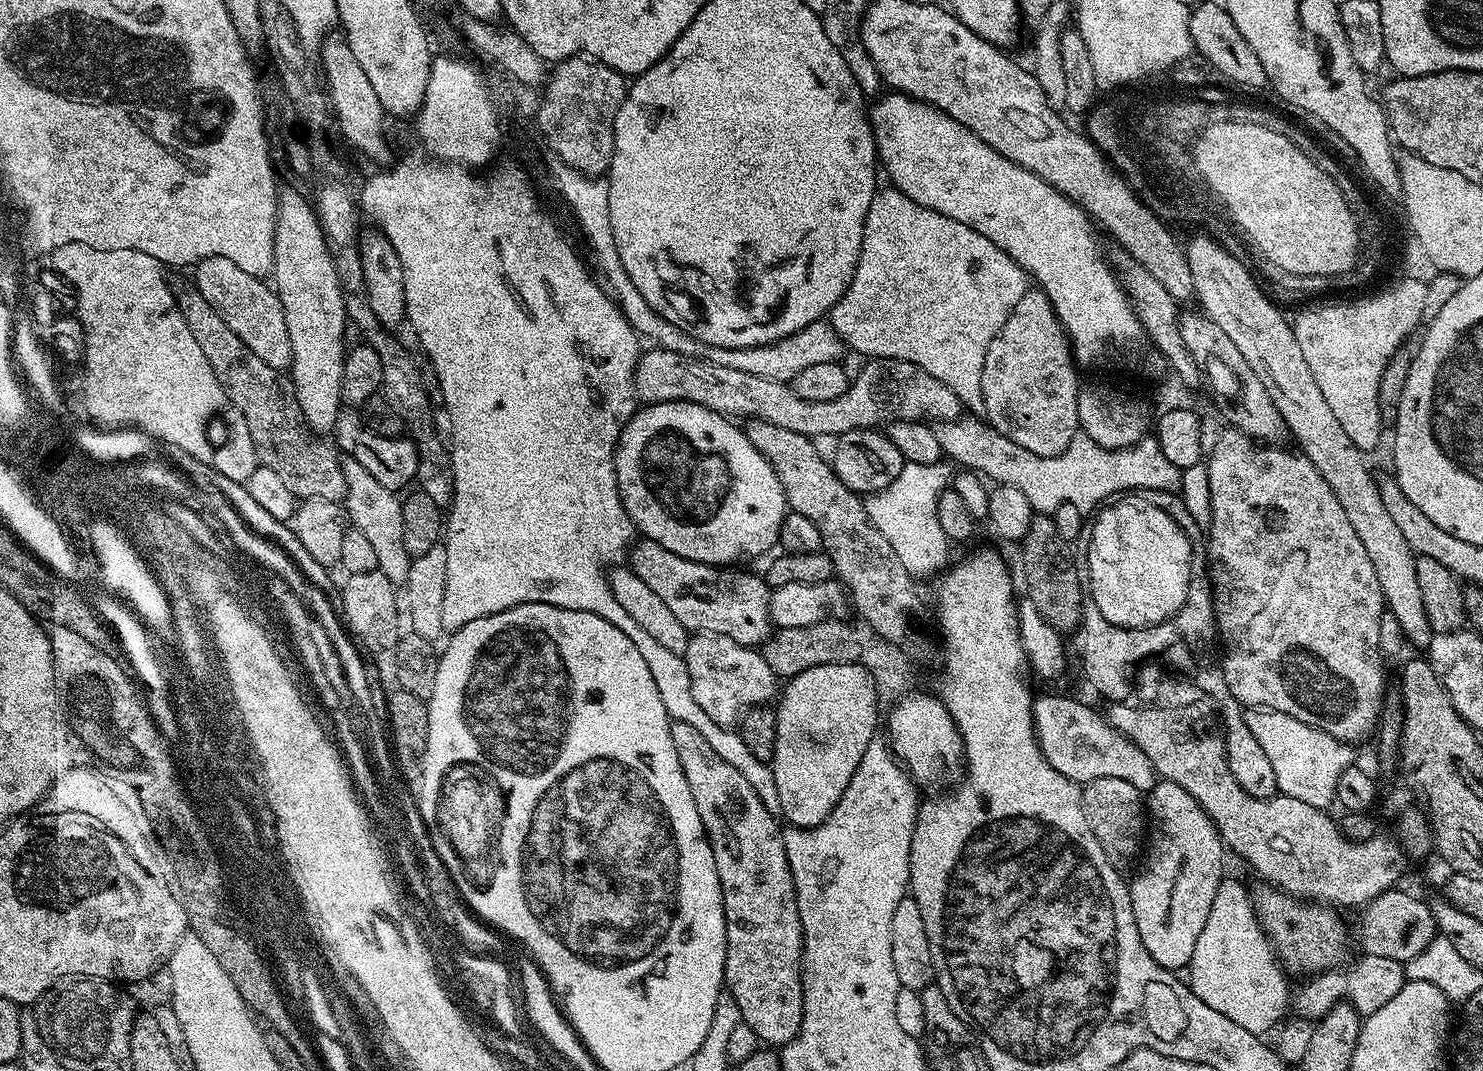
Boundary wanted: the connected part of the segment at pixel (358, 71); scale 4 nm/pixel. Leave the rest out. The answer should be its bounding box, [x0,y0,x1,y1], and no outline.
[318,39,392,166]

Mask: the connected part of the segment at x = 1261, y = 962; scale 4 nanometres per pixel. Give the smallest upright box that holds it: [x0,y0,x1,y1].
[1190,878,1286,1037]

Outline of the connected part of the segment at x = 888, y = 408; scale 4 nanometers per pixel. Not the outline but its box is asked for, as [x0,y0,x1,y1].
[632,346,962,438]

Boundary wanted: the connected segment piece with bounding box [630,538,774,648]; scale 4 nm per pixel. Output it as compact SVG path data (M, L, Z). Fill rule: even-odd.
M637 539L630 548L630 567L662 602L666 602L682 626L686 626L689 633L709 632L710 634L722 634L726 638L734 638L747 648L756 648L763 645L764 641L772 635L774 625L772 623L772 611L770 610L770 589L767 579L763 575L755 576L752 572L736 572L732 566L717 566L714 564L703 564L694 562L690 558L682 558L674 554L674 550L666 550L666 546L658 546L658 542Z

